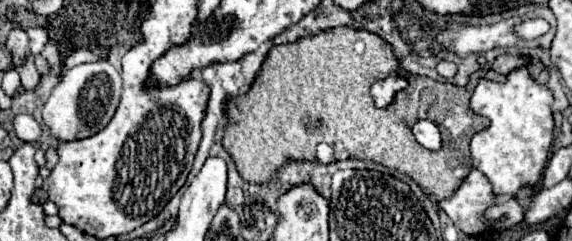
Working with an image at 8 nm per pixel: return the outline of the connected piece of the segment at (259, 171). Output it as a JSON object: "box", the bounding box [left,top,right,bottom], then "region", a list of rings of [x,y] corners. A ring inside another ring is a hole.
{"box":[222,26,472,204],"region":[[[338,26],[308,38],[300,38],[292,44],[280,44],[270,48],[262,64],[262,70],[252,82],[250,90],[230,100],[228,114],[230,112],[238,114],[238,120],[236,122],[228,120],[222,144],[232,156],[240,176],[248,182],[252,180],[262,184],[262,182],[268,182],[274,176],[274,172],[288,160],[316,160],[316,144],[326,142],[334,148],[336,160],[344,160],[344,158],[372,160],[410,176],[428,194],[428,198],[438,204],[444,198],[452,196],[452,192],[458,188],[458,184],[472,168],[470,154],[466,148],[468,142],[462,138],[454,144],[454,148],[444,144],[442,150],[428,152],[414,140],[410,122],[416,122],[422,118],[440,122],[454,104],[462,104],[468,96],[470,96],[470,86],[456,88],[450,82],[438,82],[426,76],[424,78],[410,76],[410,72],[406,72],[396,60],[392,46],[380,36],[366,30]],[[394,72],[408,80],[408,88],[396,94],[396,100],[392,106],[380,110],[374,106],[374,100],[370,96],[370,86],[374,80],[386,78],[388,74],[394,74]]]}

